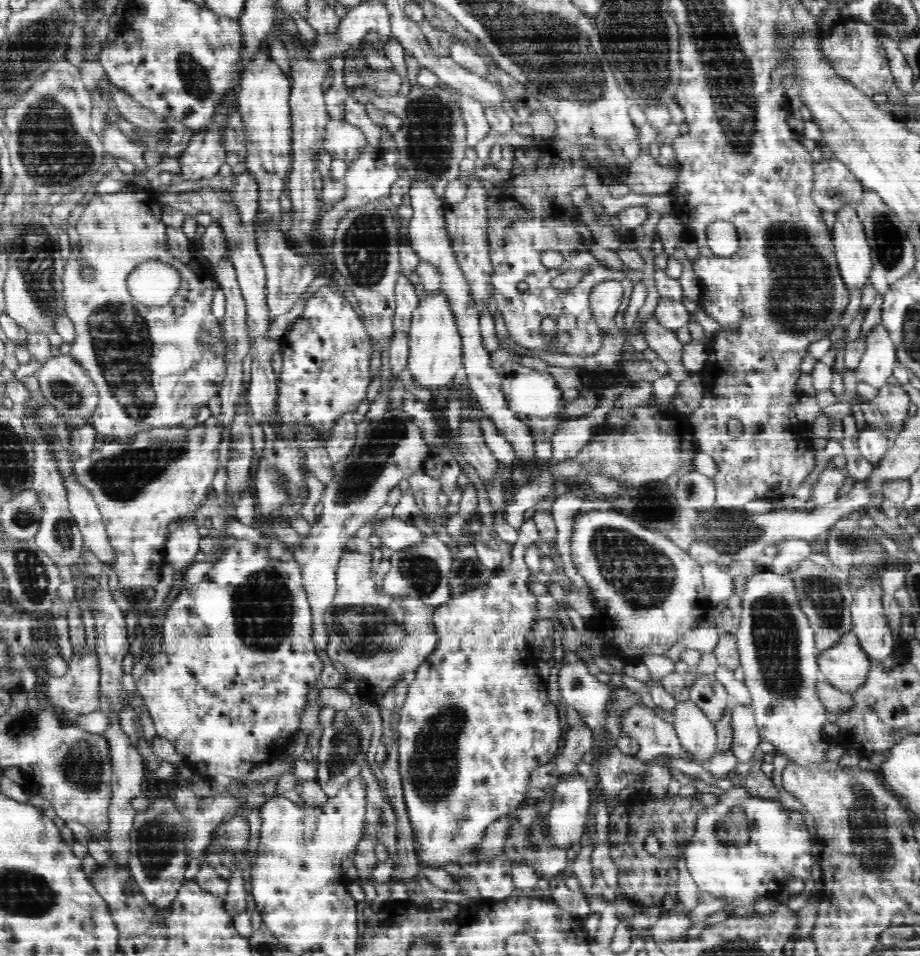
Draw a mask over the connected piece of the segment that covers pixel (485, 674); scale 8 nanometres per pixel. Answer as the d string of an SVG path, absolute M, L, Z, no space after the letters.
M533 518L525 520L520 525L517 541L513 544L511 563L506 568L498 569L490 576L490 580L484 581L478 588L467 589L466 592L460 593L458 597L451 598L446 604L441 604L434 610L433 623L438 633L437 648L415 672L407 690L407 698L402 704L397 725L399 773L401 774L404 799L413 832L415 856L420 868L422 868L423 862L428 868L440 870L444 864L450 864L450 856L458 856L460 852L466 852L466 848L470 848L470 844L474 844L474 840L478 840L478 844L480 844L489 824L496 822L501 816L513 813L527 800L530 772L555 758L562 732L559 710L548 699L548 685L539 679L539 676L534 672L536 661L531 658L530 649L526 642L526 636L531 634L532 625L538 616L537 597L528 591L526 585L528 577L532 576L532 573L525 563L525 552L530 545L538 541L538 536L539 532Z

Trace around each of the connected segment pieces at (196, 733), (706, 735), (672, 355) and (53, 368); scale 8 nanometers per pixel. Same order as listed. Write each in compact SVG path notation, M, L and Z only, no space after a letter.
M238 539L214 563L210 572L206 574L204 582L187 585L166 610L164 622L162 622L164 623L163 638L161 639L162 650L152 657L146 672L136 682L136 689L142 696L143 704L154 721L156 734L164 738L166 742L174 744L176 752L184 756L187 766L191 768L196 777L211 779L217 774L224 774L236 782L238 776L248 774L250 770L258 768L260 764L266 764L266 762L270 764L280 758L288 744L293 742L299 732L300 716L304 714L304 705L308 703L308 692L315 688L324 668L313 643L311 616L308 592L302 588L298 564L268 558L266 550L260 550L258 546L248 542L248 539Z
M691 700L677 703L673 714L673 727L681 746L692 753L696 764L704 766L717 750L715 724Z
M655 317L644 320L639 332L644 334L648 349L653 350L668 367L668 375L674 381L681 383L690 378L690 371L682 365L682 342L678 341L676 332L657 322Z
M71 355L51 356L44 362L40 370L35 374L39 380L39 387L42 394L61 416L68 422L69 428L76 428L80 420L90 422L90 412L98 406L98 387L93 380L86 375L85 368Z

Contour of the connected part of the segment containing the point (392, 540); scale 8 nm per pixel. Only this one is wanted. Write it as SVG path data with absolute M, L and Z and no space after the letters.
M395 515L378 521L373 528L373 533L380 537L381 544L393 551L401 551L407 546L418 544L425 539L416 526L412 525L412 521L403 521Z

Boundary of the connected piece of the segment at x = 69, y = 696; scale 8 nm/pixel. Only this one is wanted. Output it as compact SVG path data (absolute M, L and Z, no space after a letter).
M86 646L84 653L74 653L64 677L52 677L46 692L52 705L73 715L86 715L102 706L101 669L96 652Z

